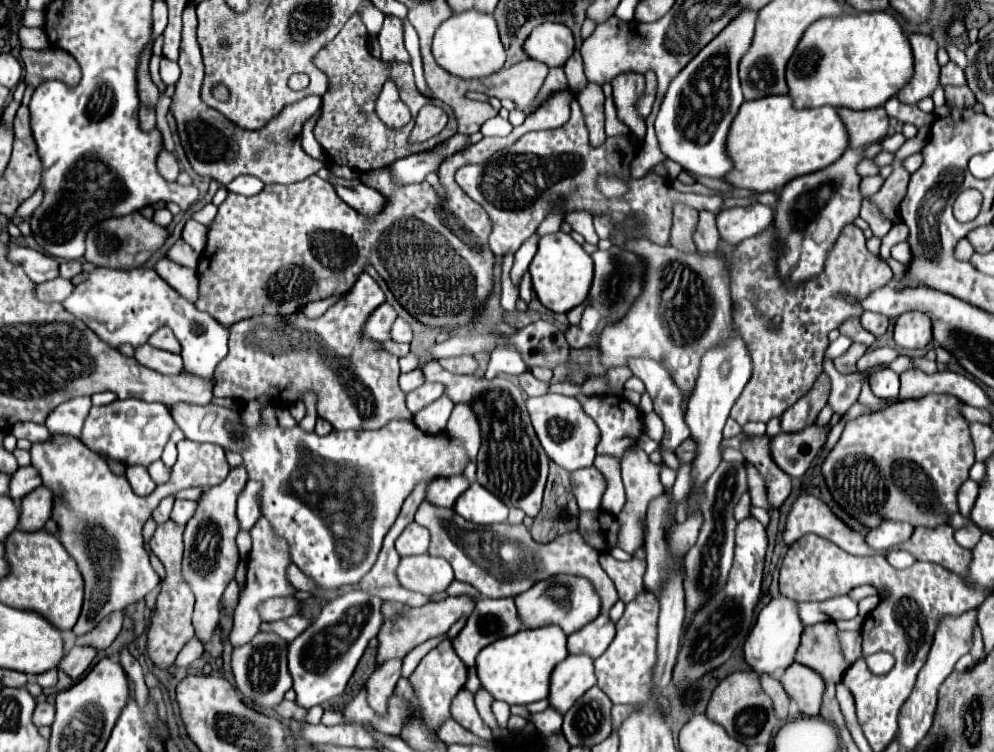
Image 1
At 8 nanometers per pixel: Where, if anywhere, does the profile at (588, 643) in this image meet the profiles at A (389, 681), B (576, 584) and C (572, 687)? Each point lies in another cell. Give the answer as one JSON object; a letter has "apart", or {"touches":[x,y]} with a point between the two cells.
{"A":"apart","B":{"touches":[584,625]},"C":{"touches":[583,652]}}

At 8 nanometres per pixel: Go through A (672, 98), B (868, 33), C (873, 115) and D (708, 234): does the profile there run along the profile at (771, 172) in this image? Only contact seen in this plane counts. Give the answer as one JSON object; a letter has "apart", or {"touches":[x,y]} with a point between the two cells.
{"A":{"touches":[726,141]},"B":{"touches":[809,107]},"C":{"touches":[845,126]},"D":"apart"}

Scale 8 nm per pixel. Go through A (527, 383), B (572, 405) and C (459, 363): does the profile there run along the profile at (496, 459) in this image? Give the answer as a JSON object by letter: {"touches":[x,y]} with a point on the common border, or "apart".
{"A":{"touches":[520,387]},"B":{"touches":[535,431]},"C":{"touches":[453,372]}}

